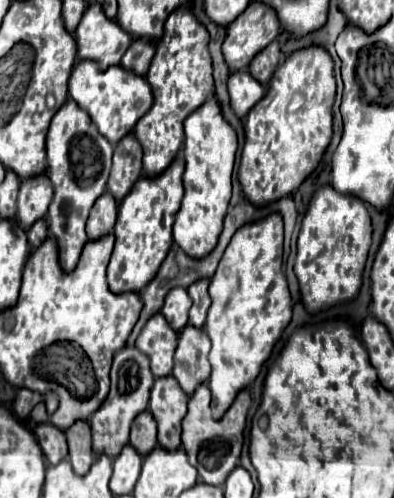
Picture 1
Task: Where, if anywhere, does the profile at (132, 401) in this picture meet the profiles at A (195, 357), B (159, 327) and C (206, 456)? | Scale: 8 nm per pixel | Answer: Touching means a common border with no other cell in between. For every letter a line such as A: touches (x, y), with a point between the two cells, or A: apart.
A: apart
B: touches (148, 360)
C: apart

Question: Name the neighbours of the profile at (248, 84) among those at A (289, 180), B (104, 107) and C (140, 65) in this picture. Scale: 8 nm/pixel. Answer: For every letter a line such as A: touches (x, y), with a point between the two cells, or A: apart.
A: touches (257, 102)
B: apart
C: apart

